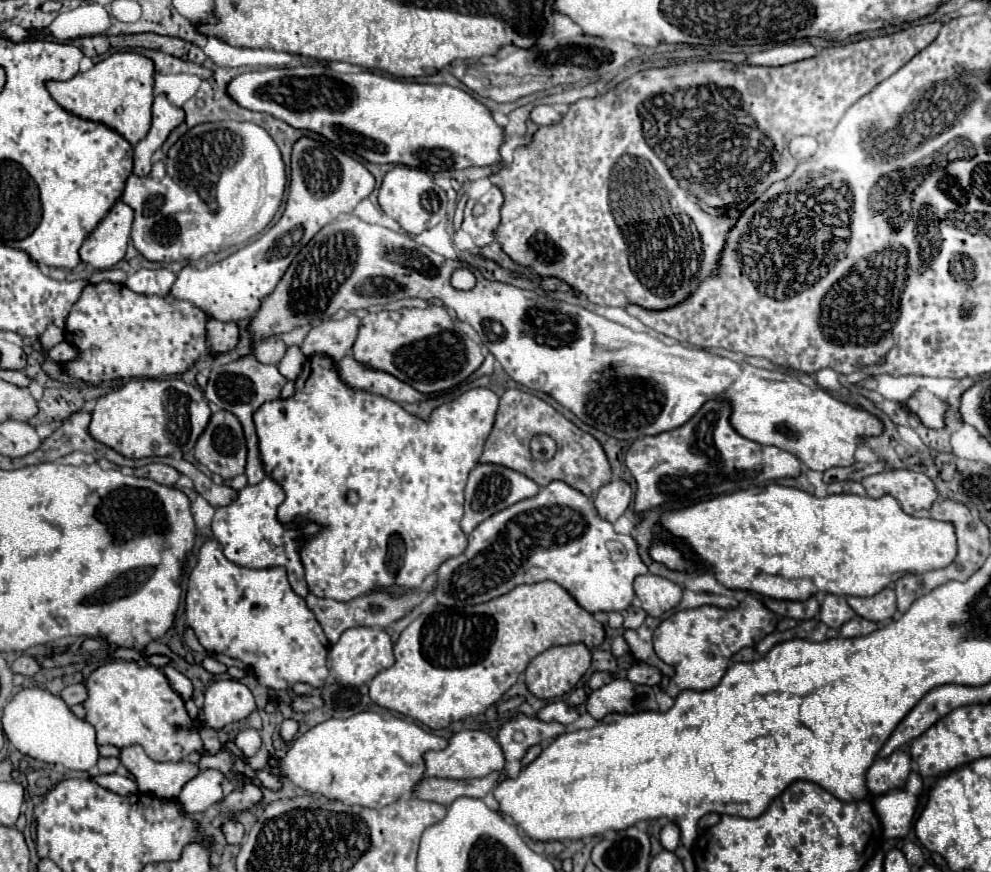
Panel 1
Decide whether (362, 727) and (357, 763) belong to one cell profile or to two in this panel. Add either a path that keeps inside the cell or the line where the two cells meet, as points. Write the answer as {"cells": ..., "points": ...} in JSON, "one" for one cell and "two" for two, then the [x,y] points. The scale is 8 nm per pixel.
{"cells":"one","points":[[367,749]]}

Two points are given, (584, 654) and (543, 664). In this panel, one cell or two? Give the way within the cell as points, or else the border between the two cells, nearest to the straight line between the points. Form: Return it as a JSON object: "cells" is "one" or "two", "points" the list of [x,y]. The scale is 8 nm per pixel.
{"cells":"one","points":[[560,651]]}

